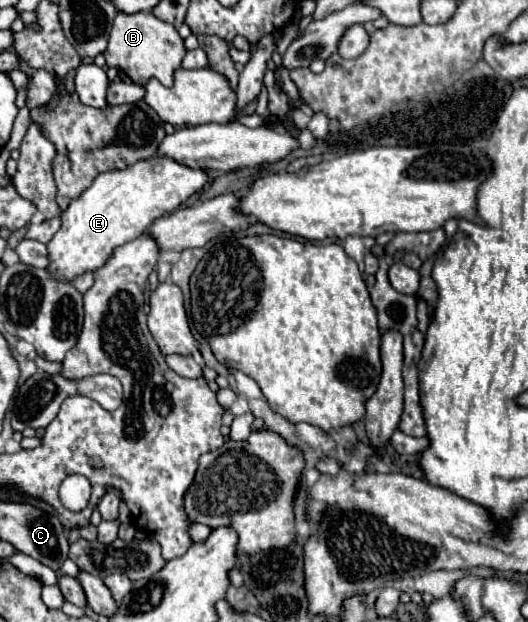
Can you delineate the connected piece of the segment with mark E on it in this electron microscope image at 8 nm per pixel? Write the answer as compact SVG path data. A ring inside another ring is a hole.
M166 155L138 161L122 171L100 173L62 213L62 227L46 243L50 261L46 271L58 281L74 281L86 271L94 273L110 259L116 247L134 241L156 219L178 209L190 195L198 193L206 181L206 169L186 167Z

